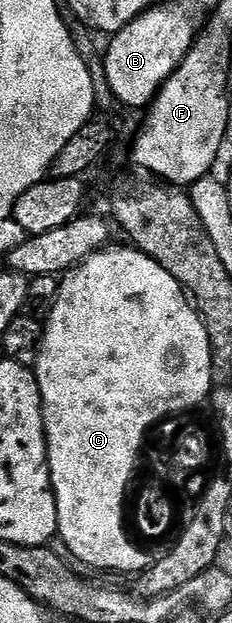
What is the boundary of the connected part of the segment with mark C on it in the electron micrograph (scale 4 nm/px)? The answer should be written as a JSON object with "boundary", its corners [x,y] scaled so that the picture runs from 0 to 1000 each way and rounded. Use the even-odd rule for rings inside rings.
{"boundary":[[[461,395],[427,404],[405,404],[375,417],[353,419],[328,430],[306,430],[246,451],[250,470],[233,475],[233,490],[216,494],[216,509],[194,509],[190,525],[181,530],[181,554],[164,563],[164,579],[138,587],[147,605],[164,608],[164,624],[181,634],[181,669],[190,671],[190,684],[198,685],[198,727],[207,729],[207,742],[216,743],[216,777],[233,782],[233,798],[250,807],[250,860],[259,867],[284,872],[284,880],[306,886],[297,891],[315,894],[341,907],[375,905],[388,912],[461,912],[474,918],[578,918],[603,921],[629,912],[629,892],[595,892],[595,886],[578,886],[578,880],[560,880],[560,873],[543,873],[543,867],[526,867],[526,854],[534,844],[509,841],[509,803],[526,803],[526,788],[543,778],[543,764],[560,764],[560,750],[578,746],[578,719],[595,719],[595,700],[612,700],[612,687],[634,687],[647,682],[647,674],[668,674],[672,669],[698,668],[698,661],[737,661],[737,658],[780,658],[784,648],[841,648],[853,644],[853,636],[905,632],[909,624],[927,621],[918,610],[914,568],[905,567],[897,531],[884,530],[884,520],[853,506],[849,496],[810,480],[802,469],[789,467],[780,456],[767,456],[759,446],[741,440],[724,440],[703,427],[681,425],[638,408],[591,401],[578,395],[552,398],[491,398],[496,395]]]}

